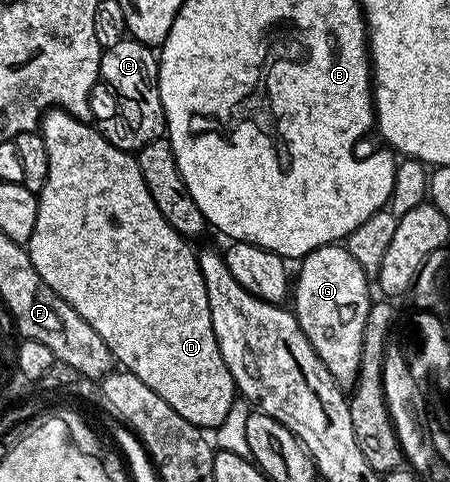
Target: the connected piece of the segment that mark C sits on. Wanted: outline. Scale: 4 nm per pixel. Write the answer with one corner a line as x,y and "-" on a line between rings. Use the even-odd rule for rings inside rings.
123,36
119,42
107,45
102,51
100,64
101,81
113,83
119,96
119,108
124,108
131,118
125,122
130,130
124,146
134,152
146,142
154,141
166,134
166,113
162,111
162,101
158,91
158,58
151,47
135,38

